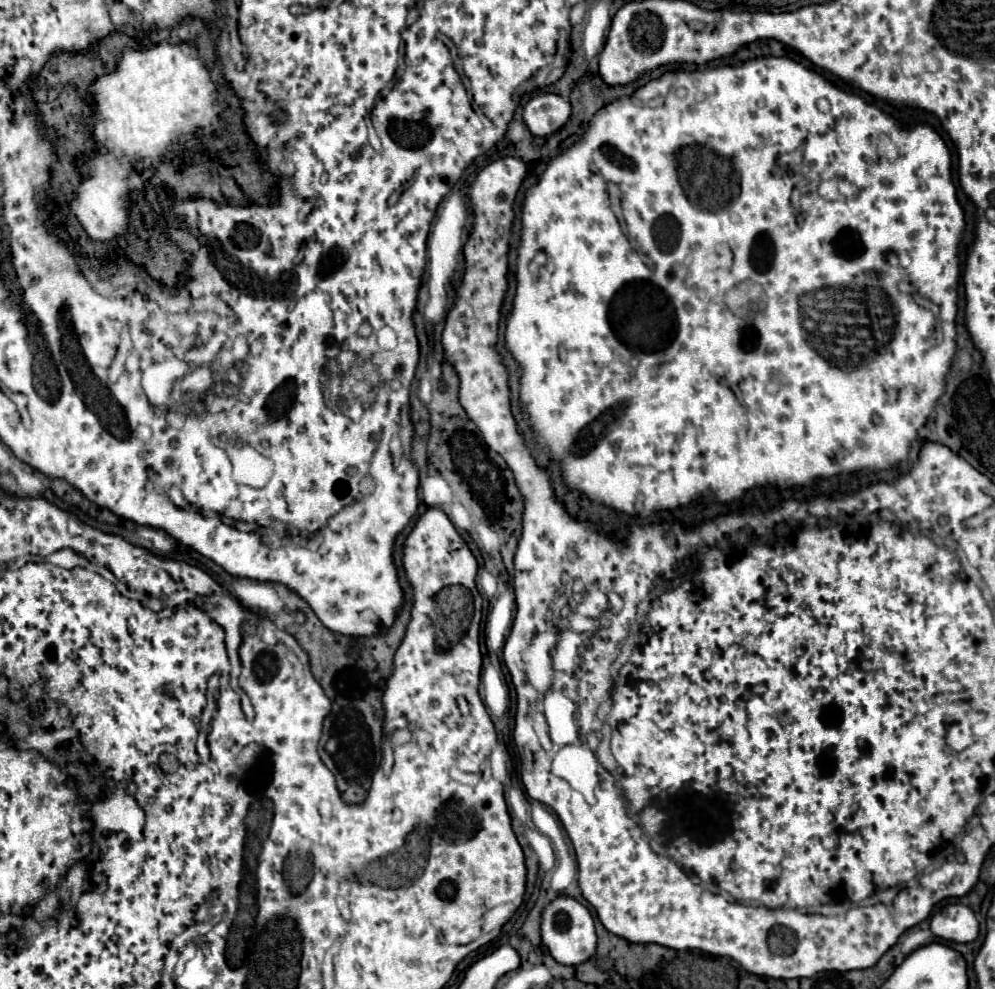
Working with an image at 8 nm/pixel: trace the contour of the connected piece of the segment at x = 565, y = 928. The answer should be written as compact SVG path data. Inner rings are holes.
M557 897L551 905L545 907L541 921L541 937L545 947L561 965L585 963L597 951L597 933L595 933L593 917L589 909L579 901L575 901L573 897Z

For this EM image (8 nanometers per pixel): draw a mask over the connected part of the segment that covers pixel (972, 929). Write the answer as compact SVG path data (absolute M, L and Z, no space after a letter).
M945 905L931 917L931 931L947 941L969 943L979 935L979 923L975 913L965 905Z

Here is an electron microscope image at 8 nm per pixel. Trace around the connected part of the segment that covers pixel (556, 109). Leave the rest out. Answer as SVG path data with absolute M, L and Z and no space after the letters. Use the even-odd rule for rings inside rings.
M553 93L533 97L523 109L523 121L527 123L529 131L539 137L557 133L569 121L569 117L571 103Z

